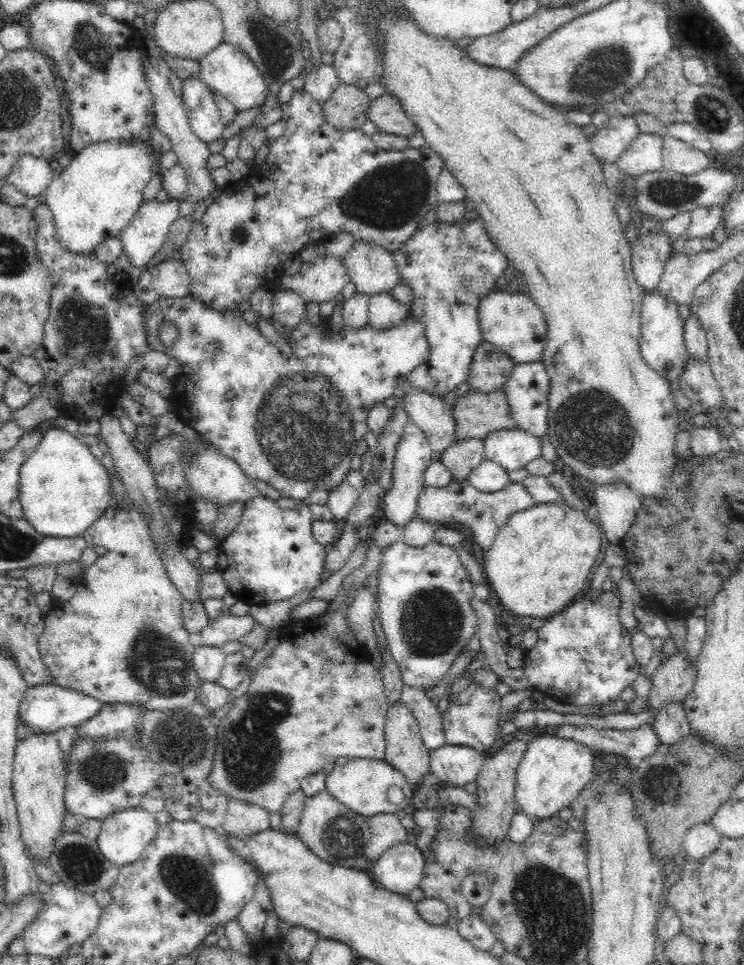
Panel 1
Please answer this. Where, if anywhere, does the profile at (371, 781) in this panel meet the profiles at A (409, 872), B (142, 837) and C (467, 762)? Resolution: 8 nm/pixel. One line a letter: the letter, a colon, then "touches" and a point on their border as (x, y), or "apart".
A: apart
B: apart
C: apart

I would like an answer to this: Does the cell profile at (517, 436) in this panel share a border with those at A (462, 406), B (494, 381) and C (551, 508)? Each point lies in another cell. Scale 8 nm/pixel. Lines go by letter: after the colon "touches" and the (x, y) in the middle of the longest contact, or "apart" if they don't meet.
A: touches (498, 430)
B: apart
C: apart

